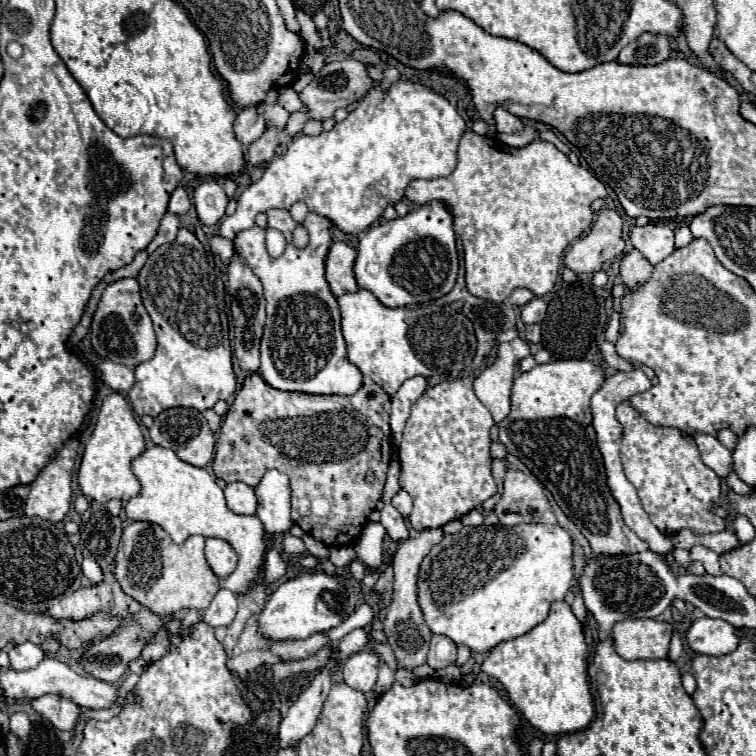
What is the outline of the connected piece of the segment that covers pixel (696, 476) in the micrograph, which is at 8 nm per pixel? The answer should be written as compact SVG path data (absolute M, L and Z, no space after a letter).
M627 401L617 407L617 419L623 425L619 451L625 477L635 485L653 525L665 535L673 535L685 527L701 535L723 531L725 521L711 513L711 507L719 505L721 479L701 461L695 439L691 435L681 435L681 431L673 427L649 425Z

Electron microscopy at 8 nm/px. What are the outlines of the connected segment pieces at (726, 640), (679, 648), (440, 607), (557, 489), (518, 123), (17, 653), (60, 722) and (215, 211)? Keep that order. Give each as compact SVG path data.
M701 617L693 621L691 629L687 631L687 643L695 653L703 655L725 655L737 649L741 637L739 627L723 621L723 619L711 619Z
M675 632L670 642L668 659L675 662L683 652L684 638L680 632Z
M523 523L515 527L479 525L463 527L455 535L443 535L443 539L433 545L429 555L423 559L417 583L419 607L429 629L437 635L447 635L455 645L467 645L473 653L485 653L501 641L525 635L547 617L549 605L553 601L561 601L571 589L571 549L571 537L563 527L541 523Z
M561 359L537 365L515 377L511 387L511 411L497 425L499 441L519 457L533 475L551 491L557 505L587 537L593 553L639 553L647 549L625 523L617 501L611 497L603 457L597 449L591 425L591 395L603 385L605 373L591 361Z
M499 107L495 111L495 121L497 121L497 131L499 133L521 133L523 131L523 121L515 115L511 115L509 111L505 111L503 107Z
M27 641L27 643L15 645L9 651L9 659L11 659L11 667L21 671L21 669L33 669L33 665L37 665L39 661L45 659L45 653L41 651L39 645Z
M43 695L35 701L31 701L31 705L35 711L39 711L43 717L47 717L61 731L73 729L79 719L79 713L81 713L77 703L73 703L61 695Z
M207 179L195 189L193 201L197 207L199 221L205 225L215 225L225 215L229 197L225 195L223 187L215 179Z

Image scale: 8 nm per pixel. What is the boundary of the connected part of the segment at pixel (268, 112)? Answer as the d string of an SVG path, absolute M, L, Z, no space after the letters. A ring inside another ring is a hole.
M271 89L261 105L265 109L265 123L267 123L267 127L285 129L289 113L279 105L279 101L277 101L277 89Z

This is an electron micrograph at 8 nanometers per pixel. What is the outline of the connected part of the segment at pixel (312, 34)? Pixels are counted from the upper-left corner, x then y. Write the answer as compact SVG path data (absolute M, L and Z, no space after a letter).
M297 7L297 9L295 9L295 17L297 17L299 25L301 25L301 37L303 37L303 41L307 43L307 47L311 47L311 49L315 49L315 51L321 49L323 37L321 37L321 33L317 31L315 21L311 19L311 15L305 13L301 7Z

